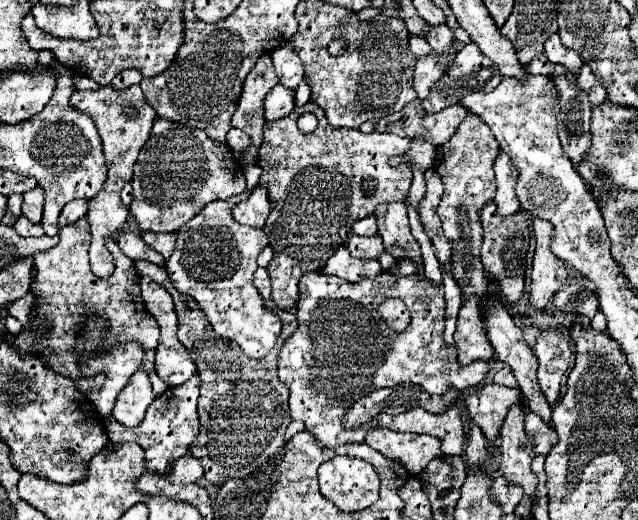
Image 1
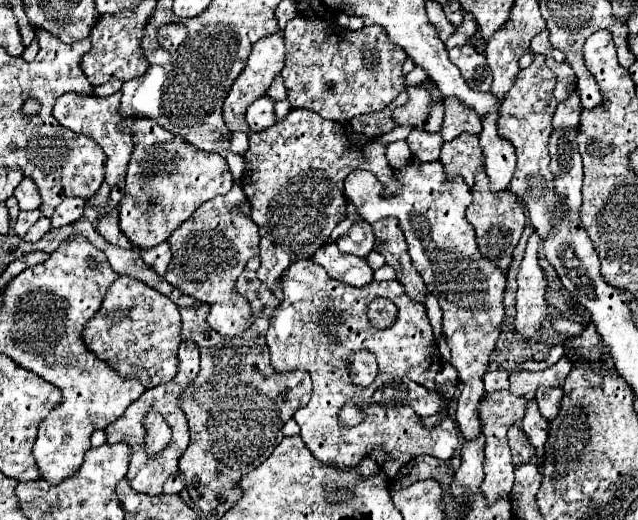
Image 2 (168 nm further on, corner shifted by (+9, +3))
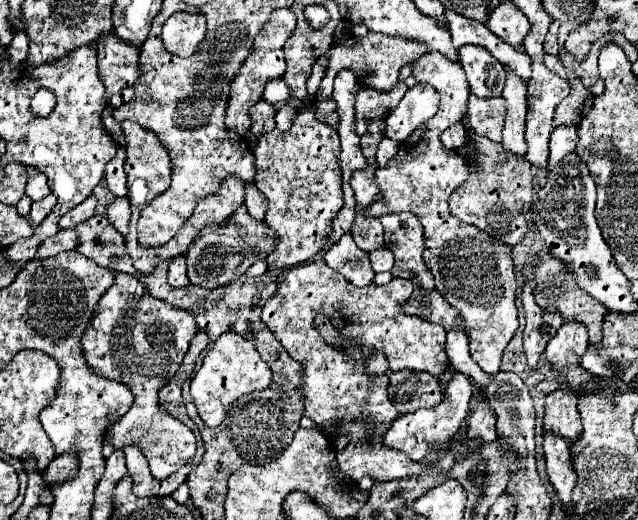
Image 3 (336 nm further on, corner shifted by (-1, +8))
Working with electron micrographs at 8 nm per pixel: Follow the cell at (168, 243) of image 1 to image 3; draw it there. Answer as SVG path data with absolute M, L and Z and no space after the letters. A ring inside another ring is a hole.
M176 256L174 262L170 264L168 284L172 288L186 288L190 284L188 282L188 276L186 276L186 260L184 260L184 256Z

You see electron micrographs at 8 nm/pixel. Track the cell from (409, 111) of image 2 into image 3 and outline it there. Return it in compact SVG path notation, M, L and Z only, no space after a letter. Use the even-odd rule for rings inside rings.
M416 84L406 92L396 110L386 118L386 136L394 142L406 140L420 124L438 112L438 92L428 84Z

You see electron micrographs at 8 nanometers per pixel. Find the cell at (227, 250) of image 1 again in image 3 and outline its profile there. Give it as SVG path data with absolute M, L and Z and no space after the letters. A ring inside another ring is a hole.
M240 206L232 216L230 224L220 228L220 226L210 226L202 232L198 240L192 242L192 246L186 252L186 264L188 264L188 278L196 286L204 288L218 288L234 282L240 278L256 260L266 258L274 248L278 246L278 236L276 232L266 224L254 220L246 206Z

